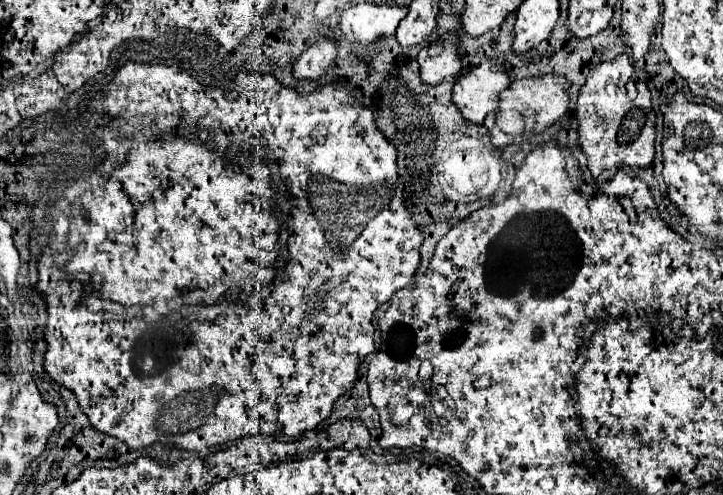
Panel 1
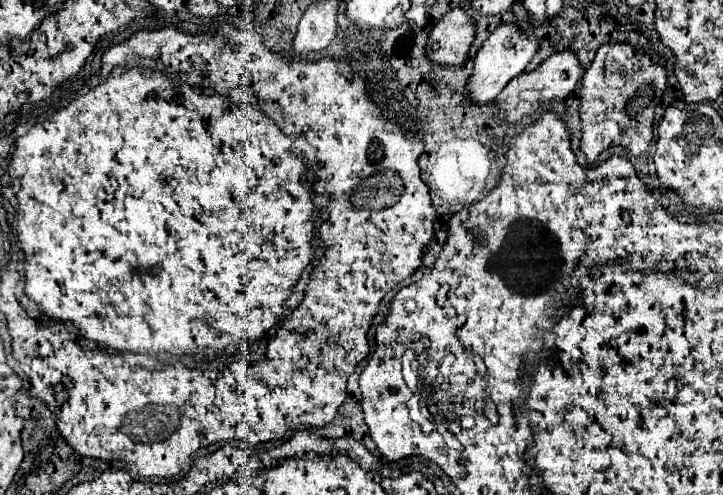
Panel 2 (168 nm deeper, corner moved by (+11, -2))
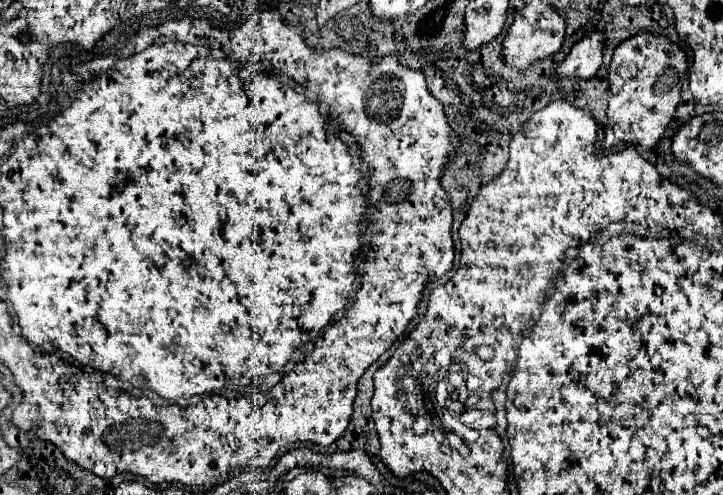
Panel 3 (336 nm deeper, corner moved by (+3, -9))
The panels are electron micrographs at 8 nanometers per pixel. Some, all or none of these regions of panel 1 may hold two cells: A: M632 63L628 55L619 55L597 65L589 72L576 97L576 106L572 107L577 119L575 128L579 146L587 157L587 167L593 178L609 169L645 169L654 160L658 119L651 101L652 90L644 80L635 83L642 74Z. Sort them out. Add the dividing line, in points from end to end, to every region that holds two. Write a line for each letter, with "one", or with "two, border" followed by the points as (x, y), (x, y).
A: one

